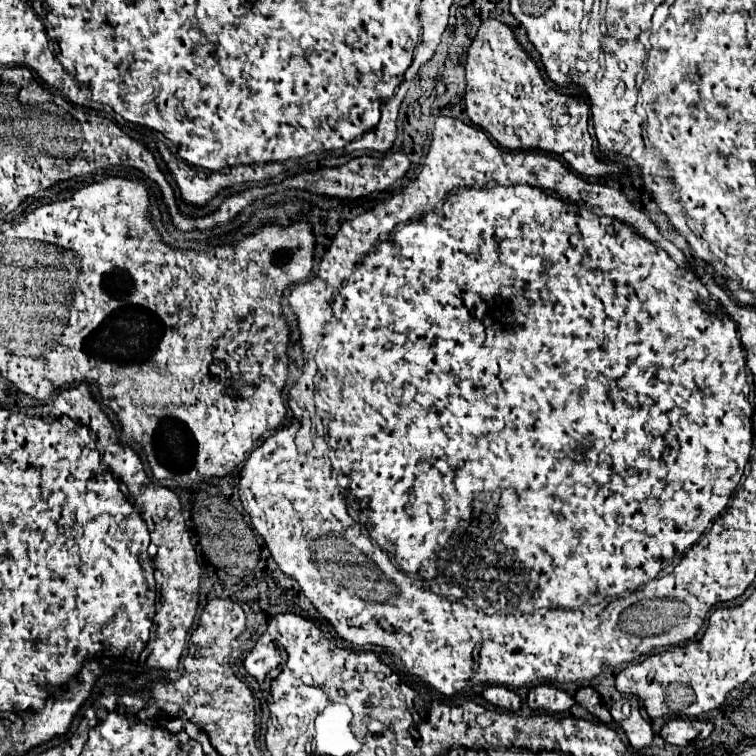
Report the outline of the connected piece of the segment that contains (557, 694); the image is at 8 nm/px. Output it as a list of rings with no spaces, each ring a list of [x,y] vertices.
[[[540,684],[532,686],[528,692],[528,706],[532,710],[550,710],[550,712],[566,712],[574,704],[574,696],[562,688]]]

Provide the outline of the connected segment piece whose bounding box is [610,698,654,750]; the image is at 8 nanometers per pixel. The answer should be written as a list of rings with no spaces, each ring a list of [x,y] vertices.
[[[630,698],[628,702],[630,702],[630,706],[632,706],[630,716],[624,716],[624,714],[620,712],[622,700],[616,702],[616,704],[610,708],[610,714],[612,714],[612,718],[624,728],[630,746],[632,746],[634,750],[642,750],[642,748],[646,748],[646,746],[652,742],[652,736],[654,736],[654,734],[652,734],[650,724],[648,724],[648,722],[642,718],[642,714],[640,714],[638,700],[636,700],[636,698]]]

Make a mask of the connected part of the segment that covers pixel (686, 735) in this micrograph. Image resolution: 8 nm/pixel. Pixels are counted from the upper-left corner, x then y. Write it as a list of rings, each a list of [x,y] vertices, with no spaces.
[[[668,720],[662,730],[660,730],[660,736],[668,742],[668,744],[674,744],[674,746],[686,746],[694,740],[704,740],[710,736],[712,732],[712,722],[706,722],[706,720]]]

